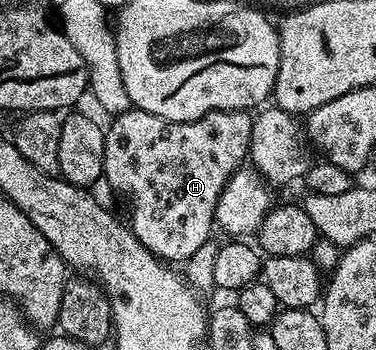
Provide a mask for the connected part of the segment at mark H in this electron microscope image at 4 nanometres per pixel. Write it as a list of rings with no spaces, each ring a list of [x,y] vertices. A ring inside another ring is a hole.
[[[130,107],[129,111],[118,112],[110,120],[113,121],[105,128],[103,180],[129,199],[127,220],[135,238],[139,238],[139,242],[143,242],[143,246],[147,246],[147,250],[151,250],[159,260],[191,259],[215,232],[219,198],[237,169],[246,163],[253,116],[245,110],[219,110],[180,124],[141,108]]]

